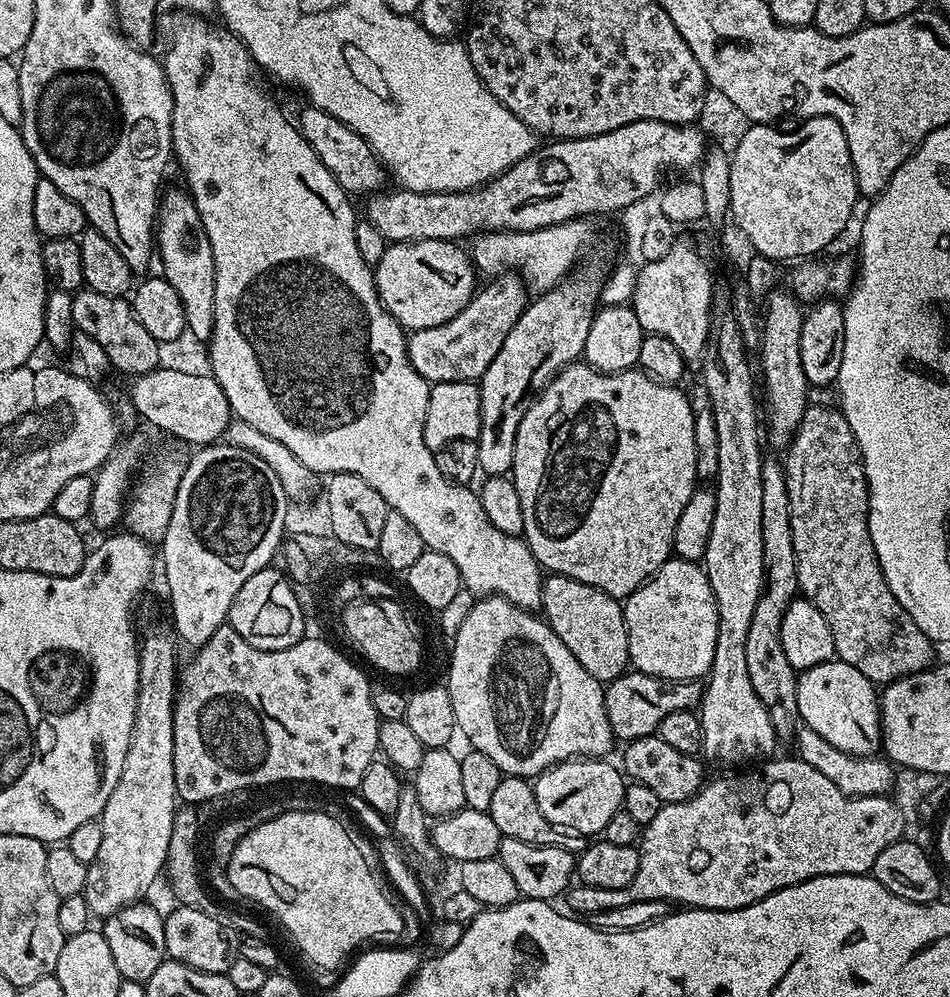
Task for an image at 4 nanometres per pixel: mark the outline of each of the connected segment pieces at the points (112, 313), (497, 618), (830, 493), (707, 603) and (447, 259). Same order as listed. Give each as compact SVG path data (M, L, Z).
M85 287L73 295L72 301L76 331L86 333L102 346L106 352L106 358L115 371L125 372L128 378L135 378L147 372L153 372L161 363L161 344L154 338L150 338L142 322L138 322L131 303L127 299L98 294Z
M485 596L473 603L470 614L466 614L466 622L462 622L462 630L458 630L458 634L451 641L451 644L452 657L448 660L446 687L450 694L450 702L454 706L454 718L459 735L461 737L464 735L472 743L469 745L475 751L486 754L486 758L490 758L493 762L498 762L501 773L509 776L535 778L546 769L551 768L552 765L560 764L563 760L604 758L609 755L607 752L611 750L612 744L614 745L614 737L610 730L610 722L606 718L605 685L596 680L594 674L590 674L586 670L586 666L582 666L582 662L578 662L578 658L574 658L574 654L570 654L570 650L566 650L562 638L558 638L558 634L554 634L552 627L539 615L533 614L527 608L514 606L501 596Z
M813 403L802 414L802 422L796 428L791 444L786 449L783 457L784 477L786 478L786 494L790 494L790 530L794 534L794 554L796 555L796 565L798 566L798 592L805 600L809 600L826 618L830 626L830 634L834 634L834 646L836 656L842 662L854 666L854 670L862 670L866 678L877 686L887 686L893 684L895 680L901 680L903 676L913 676L915 672L923 672L925 668L933 663L932 648L933 641L928 639L928 635L920 630L920 627L906 614L906 610L894 598L890 586L884 577L882 566L878 562L878 554L874 550L874 542L870 538L868 529L868 479L864 473L864 460L860 457L860 447L854 438L854 430L850 430L850 422L846 422L843 412L839 407L823 408L822 405Z
M670 558L637 592L623 601L628 631L628 659L631 667L663 680L694 680L707 677L714 662L714 642L718 642L718 606L710 590L708 573L695 560Z
M409 240L389 243L382 262L374 266L376 289L385 310L406 330L417 332L450 322L478 291L478 273L471 255L450 240Z

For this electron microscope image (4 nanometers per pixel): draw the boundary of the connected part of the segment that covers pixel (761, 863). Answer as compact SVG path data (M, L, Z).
M769 759L763 765L764 772L744 770L741 776L724 774L721 780L709 779L688 800L664 804L654 822L643 825L638 841L638 874L634 874L634 882L622 890L602 890L577 883L567 889L567 911L580 918L590 918L602 910L626 906L630 902L663 900L672 906L729 912L810 878L871 873L878 854L905 835L904 812L894 801L888 800L892 798L887 795L849 796L806 761L776 759Z

